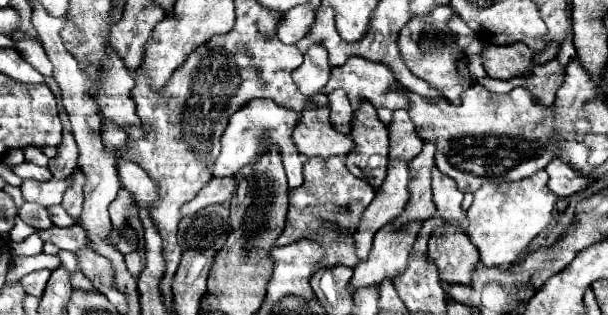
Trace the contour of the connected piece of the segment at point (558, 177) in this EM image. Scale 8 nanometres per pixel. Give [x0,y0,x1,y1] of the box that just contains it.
[545,159,589,197]

